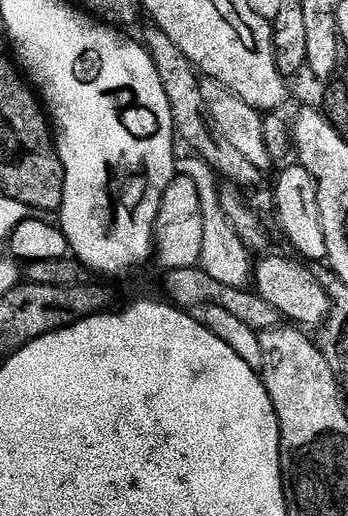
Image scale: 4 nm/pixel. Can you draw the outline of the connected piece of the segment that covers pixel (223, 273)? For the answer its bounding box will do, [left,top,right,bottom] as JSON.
[179,158,255,288]

